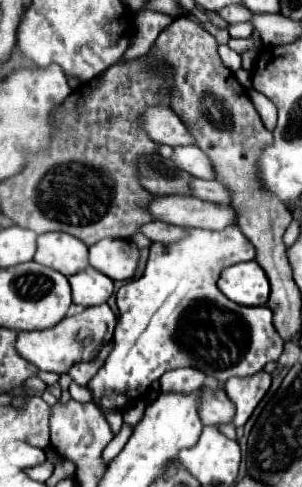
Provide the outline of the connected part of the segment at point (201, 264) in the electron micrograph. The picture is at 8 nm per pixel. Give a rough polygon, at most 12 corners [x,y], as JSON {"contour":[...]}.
{"contour":[[235,223],[153,243],[117,291],[87,385],[119,411],[165,371],[225,383],[277,361],[271,309],[219,271],[253,259]]}

